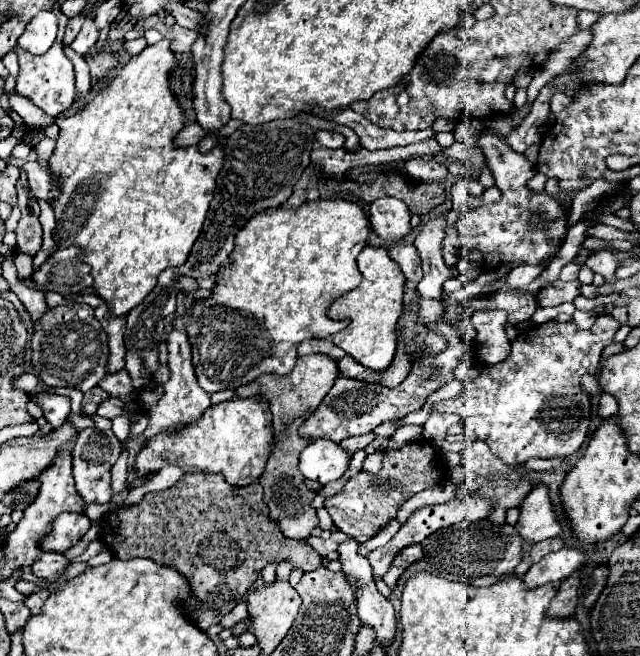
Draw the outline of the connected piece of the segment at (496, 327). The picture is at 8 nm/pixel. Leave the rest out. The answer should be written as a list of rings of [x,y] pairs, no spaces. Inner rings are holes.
[[[500,309],[494,311],[480,311],[472,315],[472,323],[478,331],[476,345],[478,345],[478,355],[488,363],[500,363],[508,357],[510,353],[510,341],[504,333],[504,323],[506,323],[506,313]]]

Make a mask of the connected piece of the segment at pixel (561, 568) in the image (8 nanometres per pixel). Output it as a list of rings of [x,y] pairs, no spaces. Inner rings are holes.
[[[560,549],[558,553],[550,553],[538,563],[534,563],[528,573],[522,577],[526,589],[536,589],[546,583],[558,583],[570,577],[586,559],[586,553],[578,549]]]

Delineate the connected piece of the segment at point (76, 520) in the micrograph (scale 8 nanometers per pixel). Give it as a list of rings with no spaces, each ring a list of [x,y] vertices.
[[[60,513],[56,521],[52,521],[52,533],[40,541],[40,549],[52,553],[64,553],[74,547],[90,529],[90,519],[82,513]]]

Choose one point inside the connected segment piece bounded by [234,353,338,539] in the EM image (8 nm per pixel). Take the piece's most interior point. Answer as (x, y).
(295, 396)

